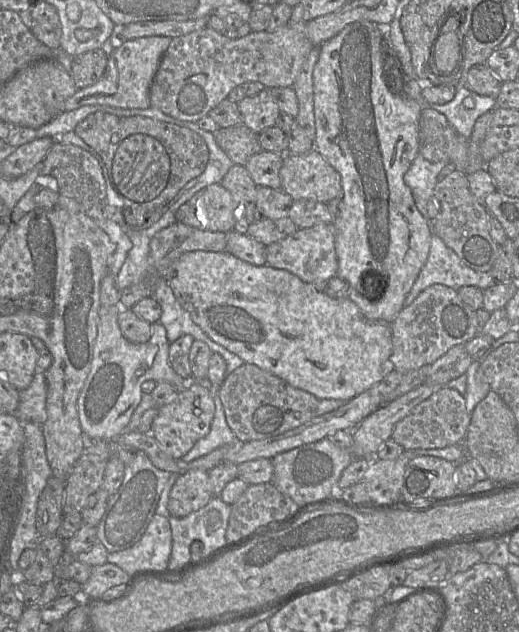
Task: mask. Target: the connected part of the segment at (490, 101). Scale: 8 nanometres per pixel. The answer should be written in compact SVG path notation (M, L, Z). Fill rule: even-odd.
M456 86L454 98L446 104L426 104L445 115L452 127L462 136L469 138L476 120L484 113L499 108L496 99L478 95L465 86Z

